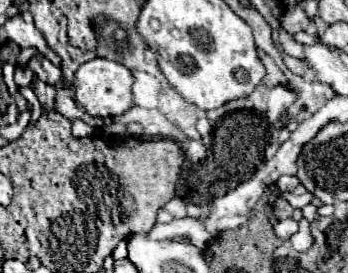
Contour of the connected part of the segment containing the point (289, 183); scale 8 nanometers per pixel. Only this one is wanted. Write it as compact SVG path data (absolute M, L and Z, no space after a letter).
M283 175L283 177L279 177L279 181L277 181L277 189L279 189L281 193L287 193L287 191L293 191L299 183L301 183L301 181L299 181L295 175L293 175L293 177Z

